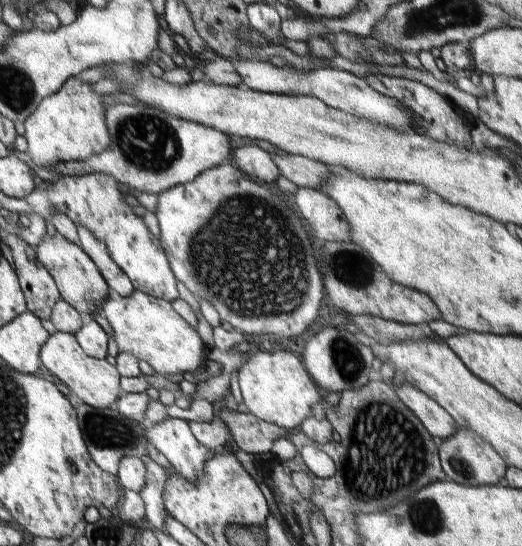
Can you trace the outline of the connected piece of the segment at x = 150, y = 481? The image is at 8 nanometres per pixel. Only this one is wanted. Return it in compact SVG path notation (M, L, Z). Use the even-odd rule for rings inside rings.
M151 458L143 460L145 466L145 480L141 490L137 490L141 502L143 502L143 516L145 520L155 526L157 530L163 528L167 512L163 508L163 480L165 480L165 468L157 466L157 462L153 462Z

